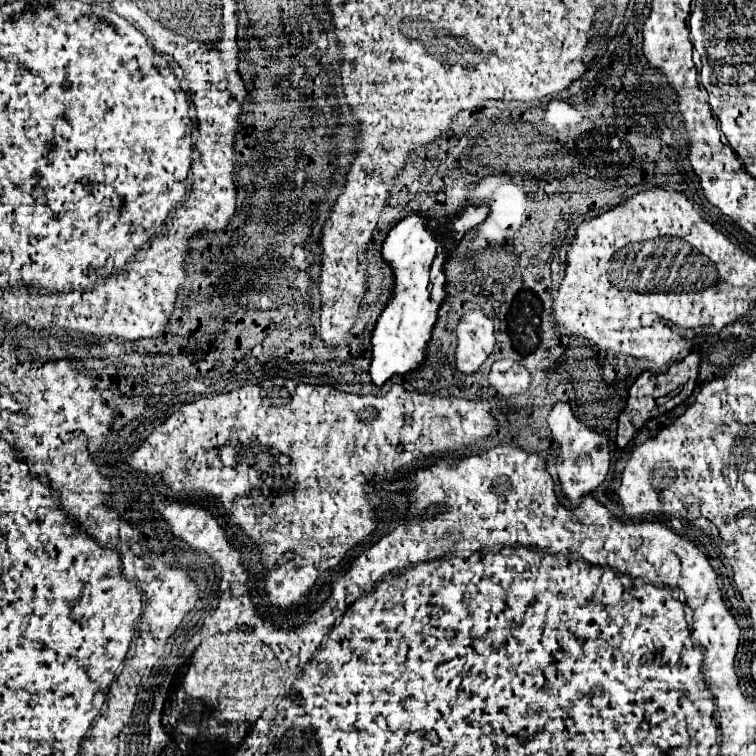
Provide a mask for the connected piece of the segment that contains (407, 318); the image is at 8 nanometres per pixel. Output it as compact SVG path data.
M412 213L390 229L382 247L382 259L392 271L394 287L386 307L378 315L370 339L372 343L370 377L376 385L382 385L396 373L404 375L414 367L422 365L432 327L436 323L436 311L444 299L446 277L442 265L446 257L448 251L442 247L440 239L434 237L424 215Z

